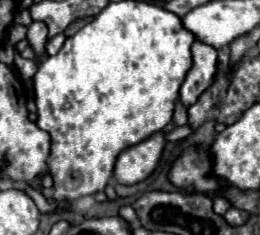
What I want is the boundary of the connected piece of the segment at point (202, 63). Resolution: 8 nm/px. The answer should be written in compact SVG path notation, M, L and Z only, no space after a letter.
M204 42L192 44L192 68L186 74L186 80L180 86L180 100L184 106L192 106L198 96L212 84L216 74L218 54L212 46Z

